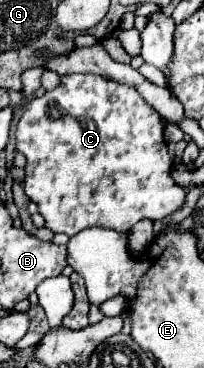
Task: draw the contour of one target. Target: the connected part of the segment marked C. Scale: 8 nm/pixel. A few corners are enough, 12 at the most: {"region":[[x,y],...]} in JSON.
{"region":[[66,75],[16,127],[46,227],[182,209],[160,115]]}

